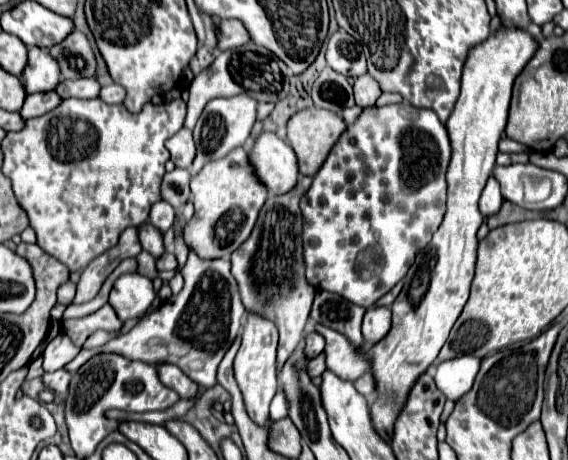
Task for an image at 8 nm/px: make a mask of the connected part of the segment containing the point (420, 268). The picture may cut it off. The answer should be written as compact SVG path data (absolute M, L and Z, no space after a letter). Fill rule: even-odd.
M509 24L491 34L485 42L473 46L465 60L461 96L445 124L453 146L453 158L447 172L449 190L445 218L433 234L429 248L417 254L415 264L403 280L403 290L391 306L393 318L389 334L383 342L377 342L377 346L369 346L369 358L373 358L371 374L377 380L377 398L369 410L373 428L385 442L391 442L393 424L407 402L413 382L417 382L417 378L435 362L451 326L469 298L477 256L477 230L483 222L479 196L495 166L497 142L507 124L513 82L531 60L537 46L537 40L527 30Z

